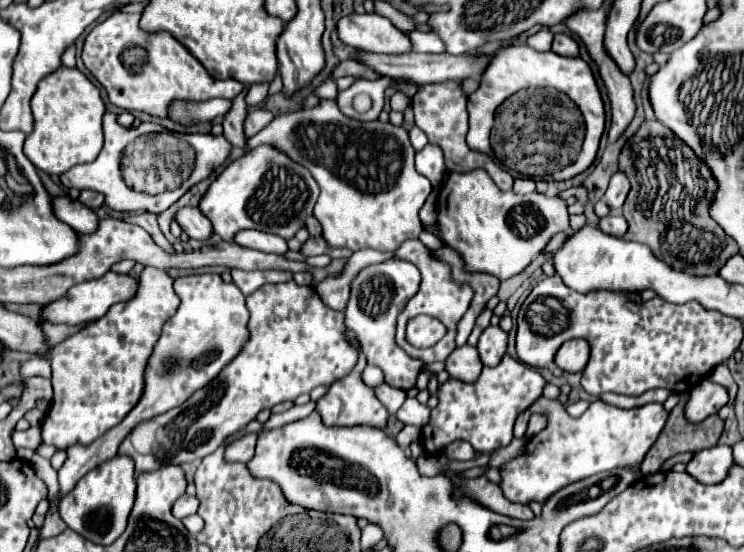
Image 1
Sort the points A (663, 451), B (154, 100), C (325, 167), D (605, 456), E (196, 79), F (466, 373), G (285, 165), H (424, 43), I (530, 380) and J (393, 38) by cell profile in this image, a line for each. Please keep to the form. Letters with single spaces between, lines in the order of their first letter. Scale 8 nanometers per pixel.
A
B E
C
D
F
G
H
I
J

